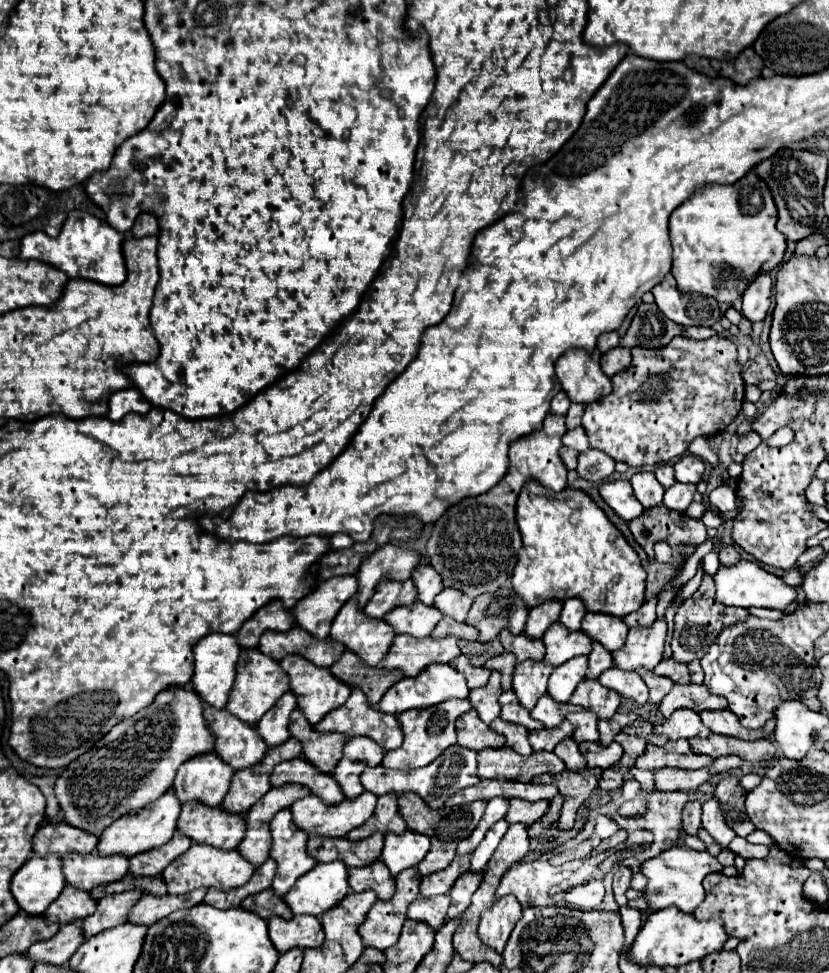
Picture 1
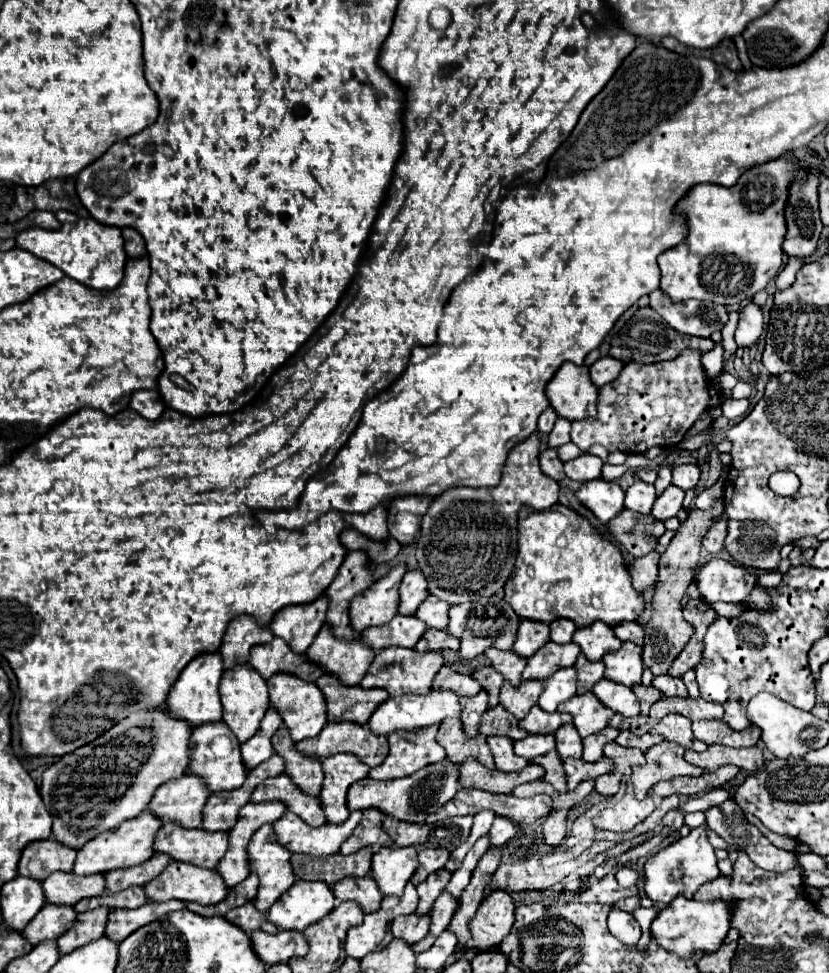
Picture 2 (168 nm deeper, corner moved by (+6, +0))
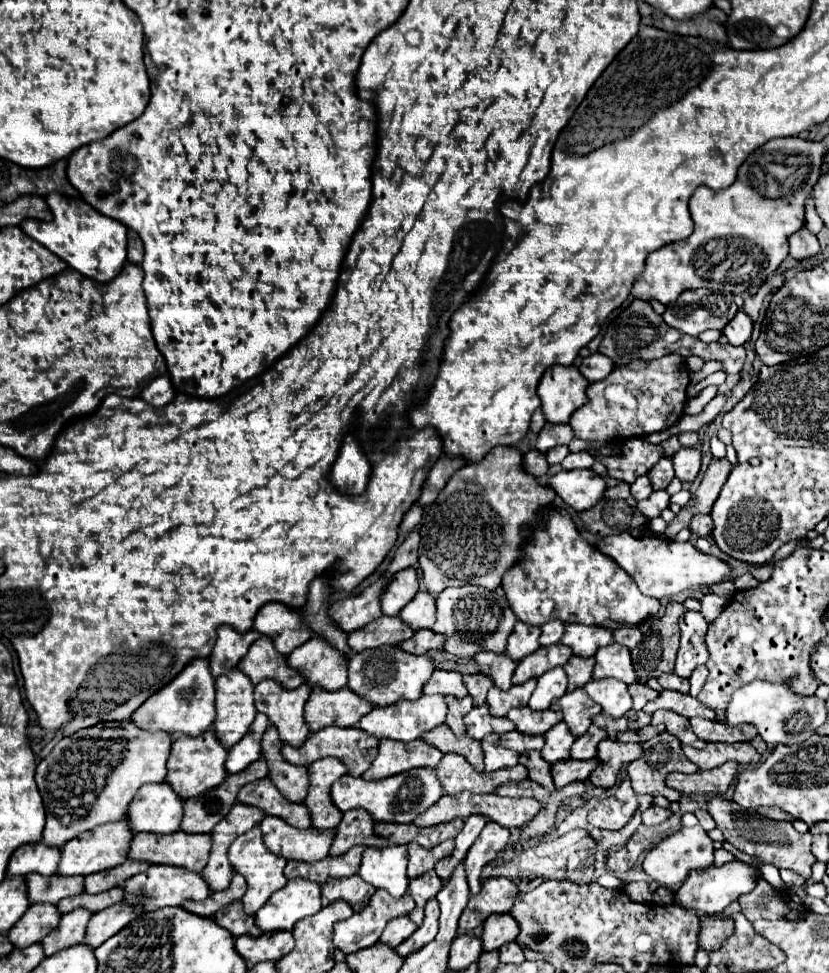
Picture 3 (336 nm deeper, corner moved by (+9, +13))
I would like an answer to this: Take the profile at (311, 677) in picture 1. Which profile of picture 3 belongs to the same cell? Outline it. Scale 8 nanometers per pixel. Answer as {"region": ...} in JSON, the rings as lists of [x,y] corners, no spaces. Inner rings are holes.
{"region":[[[263,679],[255,685],[255,707],[277,727],[281,741],[297,747],[309,735],[305,721],[305,703],[309,695],[311,687],[305,683],[297,689],[285,689],[275,679]]]}

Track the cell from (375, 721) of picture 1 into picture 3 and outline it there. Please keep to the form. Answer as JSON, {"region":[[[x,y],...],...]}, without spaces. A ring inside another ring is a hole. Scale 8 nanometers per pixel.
{"region":[[[323,727],[321,731],[315,731],[313,735],[309,735],[309,739],[299,745],[299,747],[293,747],[289,743],[283,745],[283,757],[293,763],[293,765],[311,765],[315,759],[321,759],[321,757],[337,757],[345,763],[347,767],[347,773],[349,775],[363,775],[363,771],[373,763],[373,759],[377,757],[377,743],[379,739],[375,739],[373,735],[369,735],[367,731],[361,731],[357,727]]]}

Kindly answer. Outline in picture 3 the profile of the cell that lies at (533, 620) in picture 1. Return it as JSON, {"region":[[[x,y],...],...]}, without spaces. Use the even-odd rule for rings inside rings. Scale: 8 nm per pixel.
{"region":[[[517,621],[513,635],[509,635],[505,653],[511,655],[511,659],[515,661],[523,659],[525,655],[539,649],[539,635],[541,635],[541,627],[531,627],[529,623]]]}

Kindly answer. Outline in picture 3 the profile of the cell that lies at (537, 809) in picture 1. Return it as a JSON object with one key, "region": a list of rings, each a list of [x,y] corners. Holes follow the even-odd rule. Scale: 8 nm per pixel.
{"region":[[[487,821],[481,835],[477,837],[477,841],[471,845],[467,859],[465,859],[465,871],[467,871],[469,889],[473,895],[481,887],[479,873],[481,873],[483,865],[493,861],[497,857],[497,853],[507,845],[507,841],[509,841],[509,829],[495,821]]]}

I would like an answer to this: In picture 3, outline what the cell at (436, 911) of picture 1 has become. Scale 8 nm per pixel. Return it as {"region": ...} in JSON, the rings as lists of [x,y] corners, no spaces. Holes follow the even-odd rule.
{"region":[[[401,915],[401,917],[395,917],[387,923],[383,935],[381,935],[381,941],[387,943],[389,947],[397,947],[403,939],[407,939],[413,931],[417,929],[417,925],[409,919],[409,915]]]}

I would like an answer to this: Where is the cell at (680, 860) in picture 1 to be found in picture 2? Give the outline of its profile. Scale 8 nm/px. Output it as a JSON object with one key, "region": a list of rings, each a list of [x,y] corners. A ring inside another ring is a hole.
{"region":[[[698,826],[686,838],[676,840],[674,844],[666,846],[664,850],[660,850],[658,854],[654,854],[646,860],[646,864],[644,864],[646,882],[644,882],[642,890],[652,902],[656,902],[660,906],[670,904],[678,894],[684,894],[686,898],[692,898],[702,884],[720,876],[716,860],[718,858],[714,854],[714,848],[706,838],[706,828]]]}

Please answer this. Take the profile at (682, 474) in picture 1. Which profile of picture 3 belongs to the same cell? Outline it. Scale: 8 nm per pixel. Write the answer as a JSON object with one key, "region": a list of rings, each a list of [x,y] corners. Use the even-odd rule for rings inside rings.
{"region":[[[679,449],[673,457],[673,465],[675,465],[675,475],[681,481],[693,481],[699,473],[701,467],[701,451],[699,449]]]}

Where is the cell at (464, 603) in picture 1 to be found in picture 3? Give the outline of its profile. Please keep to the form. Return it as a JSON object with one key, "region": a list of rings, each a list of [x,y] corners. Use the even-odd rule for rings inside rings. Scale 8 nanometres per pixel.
{"region":[[[419,591],[399,613],[399,617],[405,619],[415,631],[417,629],[431,629],[437,617],[437,605],[435,597],[427,591]]]}

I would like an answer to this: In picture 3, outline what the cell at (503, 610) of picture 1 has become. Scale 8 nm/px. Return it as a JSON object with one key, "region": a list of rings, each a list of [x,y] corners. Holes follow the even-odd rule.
{"region":[[[465,585],[465,587],[449,587],[437,595],[437,621],[433,629],[435,633],[447,635],[447,643],[443,647],[447,653],[467,659],[483,649],[503,653],[515,621],[517,619],[501,589],[489,591],[483,587]]]}

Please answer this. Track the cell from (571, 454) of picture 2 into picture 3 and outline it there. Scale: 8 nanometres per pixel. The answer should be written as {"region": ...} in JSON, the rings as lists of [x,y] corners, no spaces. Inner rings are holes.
{"region":[[[557,445],[557,447],[553,447],[553,449],[547,453],[549,465],[561,463],[561,461],[567,457],[567,453],[569,453],[569,447],[567,447],[567,445]]]}

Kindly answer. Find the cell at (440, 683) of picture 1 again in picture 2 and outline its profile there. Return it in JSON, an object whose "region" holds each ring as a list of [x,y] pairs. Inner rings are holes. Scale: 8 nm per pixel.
{"region":[[[430,690],[426,696],[388,698],[372,714],[368,726],[378,736],[390,736],[390,732],[396,732],[396,730],[416,732],[416,730],[422,730],[422,728],[428,728],[428,726],[434,726],[434,724],[442,724],[442,720],[446,720],[446,718],[458,718],[458,716],[460,716],[460,704],[458,704],[458,696],[454,692]]]}

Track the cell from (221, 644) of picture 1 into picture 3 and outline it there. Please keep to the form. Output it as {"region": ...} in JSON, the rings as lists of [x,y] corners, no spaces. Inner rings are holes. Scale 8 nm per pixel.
{"region":[[[193,659],[167,687],[151,695],[131,717],[133,723],[149,731],[167,731],[177,735],[201,735],[215,721],[215,677],[211,675],[209,659]]]}

